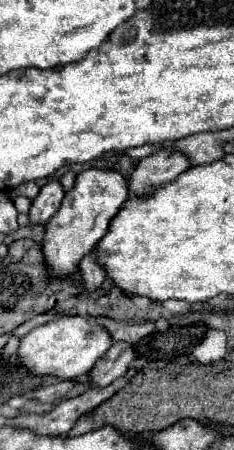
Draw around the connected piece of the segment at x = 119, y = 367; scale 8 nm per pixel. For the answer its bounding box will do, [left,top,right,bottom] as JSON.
[89,342,139,386]

